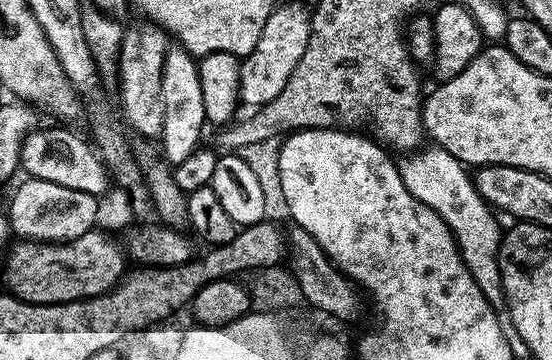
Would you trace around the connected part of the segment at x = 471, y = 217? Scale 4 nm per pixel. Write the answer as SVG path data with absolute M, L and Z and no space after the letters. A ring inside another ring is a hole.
M434 144L424 145L400 157L397 165L401 180L405 180L405 188L409 188L409 192L421 204L433 208L433 212L437 212L437 216L441 216L441 220L445 220L445 224L453 232L462 258L482 294L492 305L502 305L505 299L503 278L500 275L499 246L503 234L495 219L496 211L477 192L474 177L469 173L468 167L457 160L457 156Z

